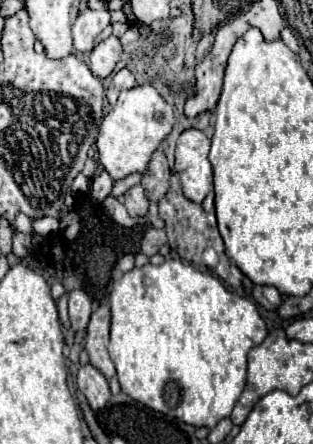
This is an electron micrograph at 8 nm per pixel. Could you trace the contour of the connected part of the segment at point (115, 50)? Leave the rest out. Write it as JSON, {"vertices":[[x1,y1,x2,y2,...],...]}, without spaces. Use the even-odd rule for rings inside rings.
{"vertices":[[110,36,106,40,102,40,90,54,90,62,88,62,88,68,92,70,94,76,98,78,106,78,112,74,116,62,120,60,122,56,122,46,120,46,120,40,116,36]]}

